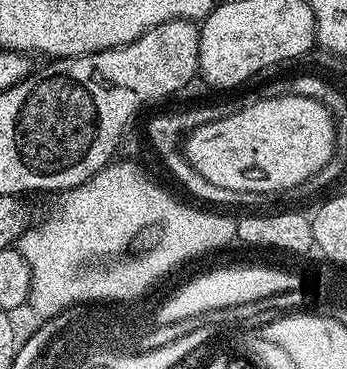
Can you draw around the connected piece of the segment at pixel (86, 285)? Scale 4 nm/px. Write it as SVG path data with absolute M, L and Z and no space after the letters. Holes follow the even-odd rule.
M120 160L107 164L88 182L61 193L55 199L58 201L55 202L50 217L39 224L37 221L18 239L18 253L26 259L30 267L30 296L35 303L34 312L45 313L69 300L81 299L83 296L98 298L128 294L128 290L136 290L141 283L161 281L166 276L165 272L170 272L177 264L192 259L197 252L216 251L218 244L225 242L226 236L237 237L238 226L233 219L218 220L217 214L214 213L217 211L197 212L196 209L173 200L160 185L153 184L136 165ZM145 228L158 228L158 245L151 252L146 252L135 260L124 261L122 268L110 268L107 272L78 272L93 260L106 260L109 256L120 255Z

